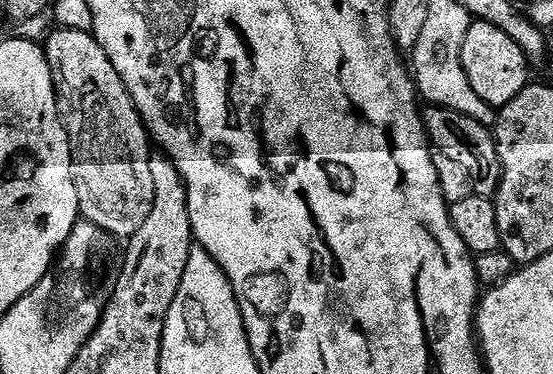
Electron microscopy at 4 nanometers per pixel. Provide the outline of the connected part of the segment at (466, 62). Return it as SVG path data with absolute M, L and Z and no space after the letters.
M475 21L467 29L467 37L463 37L463 49L461 50L463 61L463 73L467 73L467 81L471 81L471 89L487 101L495 109L507 106L524 87L531 82L531 64L525 60L523 49L503 33L503 29L495 29L495 25Z

